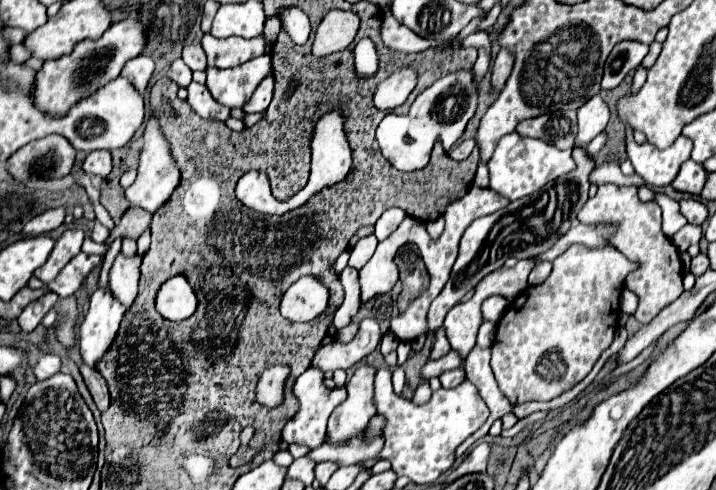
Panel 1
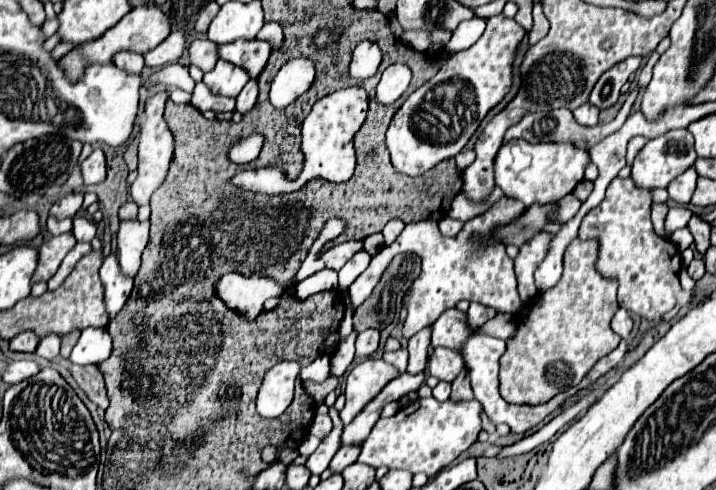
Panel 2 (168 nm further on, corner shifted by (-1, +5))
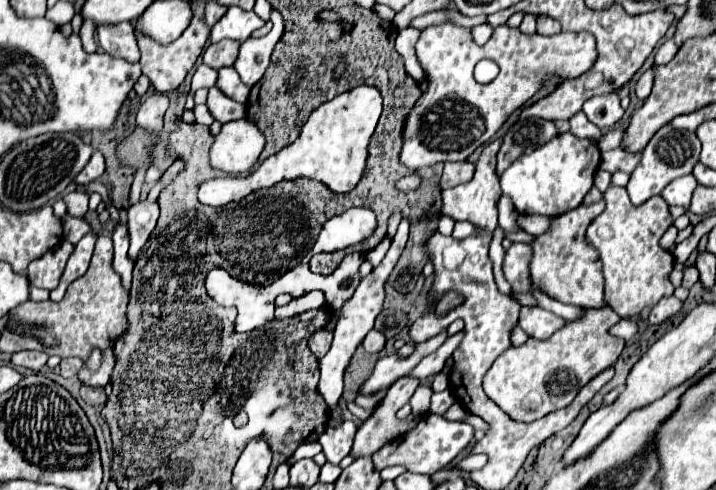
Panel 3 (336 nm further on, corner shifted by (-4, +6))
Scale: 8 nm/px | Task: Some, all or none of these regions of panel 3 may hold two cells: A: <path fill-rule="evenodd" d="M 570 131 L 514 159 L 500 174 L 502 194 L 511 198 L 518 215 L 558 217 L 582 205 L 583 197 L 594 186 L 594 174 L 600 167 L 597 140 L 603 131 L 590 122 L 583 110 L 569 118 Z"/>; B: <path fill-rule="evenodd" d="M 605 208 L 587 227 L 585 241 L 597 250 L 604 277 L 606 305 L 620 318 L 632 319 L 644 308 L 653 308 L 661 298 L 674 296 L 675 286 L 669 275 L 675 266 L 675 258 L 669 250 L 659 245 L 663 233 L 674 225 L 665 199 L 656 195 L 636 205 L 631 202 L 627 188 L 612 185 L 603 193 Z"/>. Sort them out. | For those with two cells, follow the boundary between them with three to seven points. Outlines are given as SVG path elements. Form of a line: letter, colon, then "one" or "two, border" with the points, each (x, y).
A: two, border (570, 130), (573, 134), (590, 139), (595, 143)
B: one

